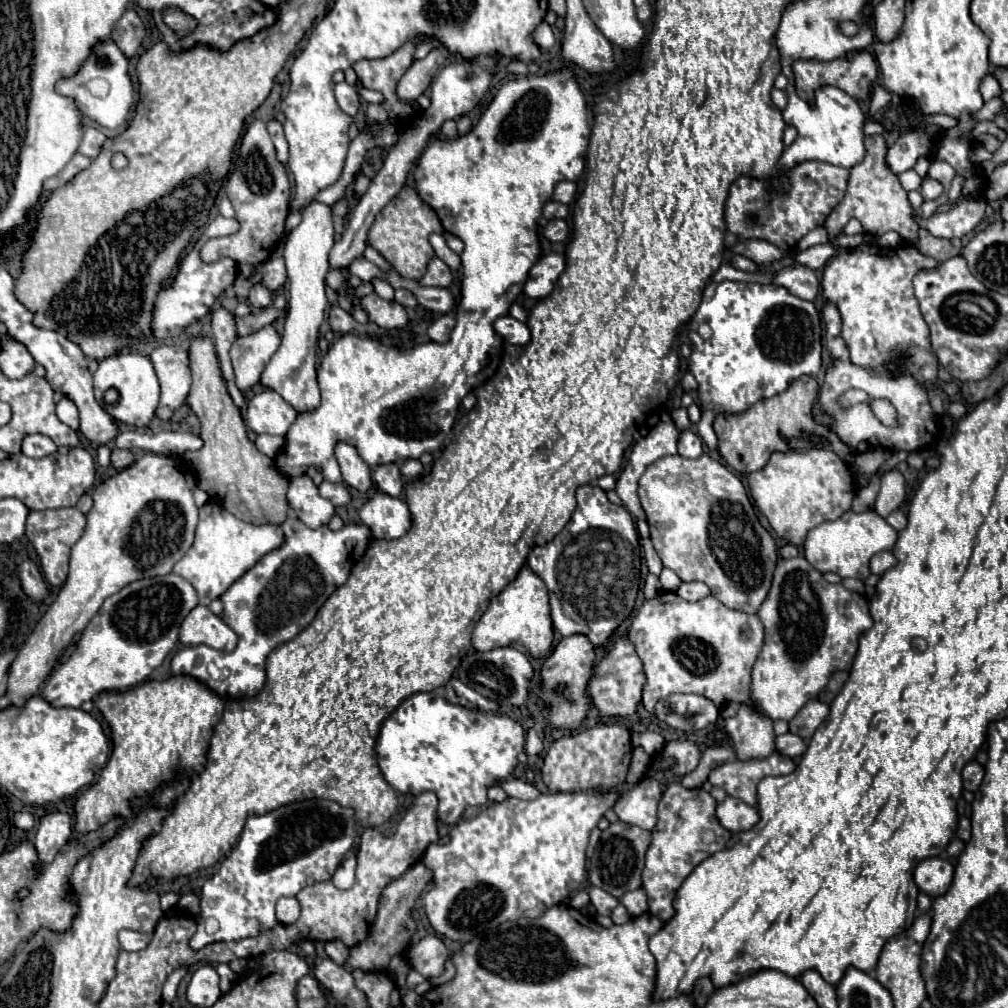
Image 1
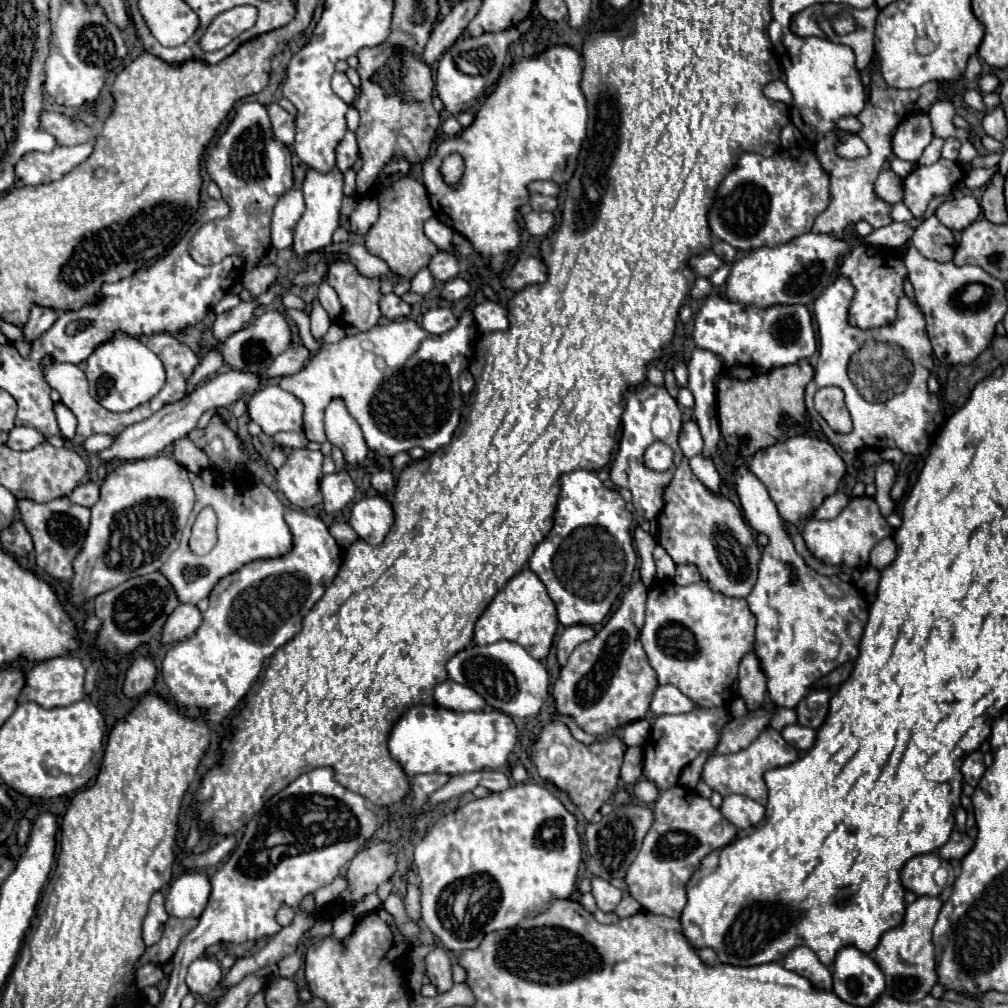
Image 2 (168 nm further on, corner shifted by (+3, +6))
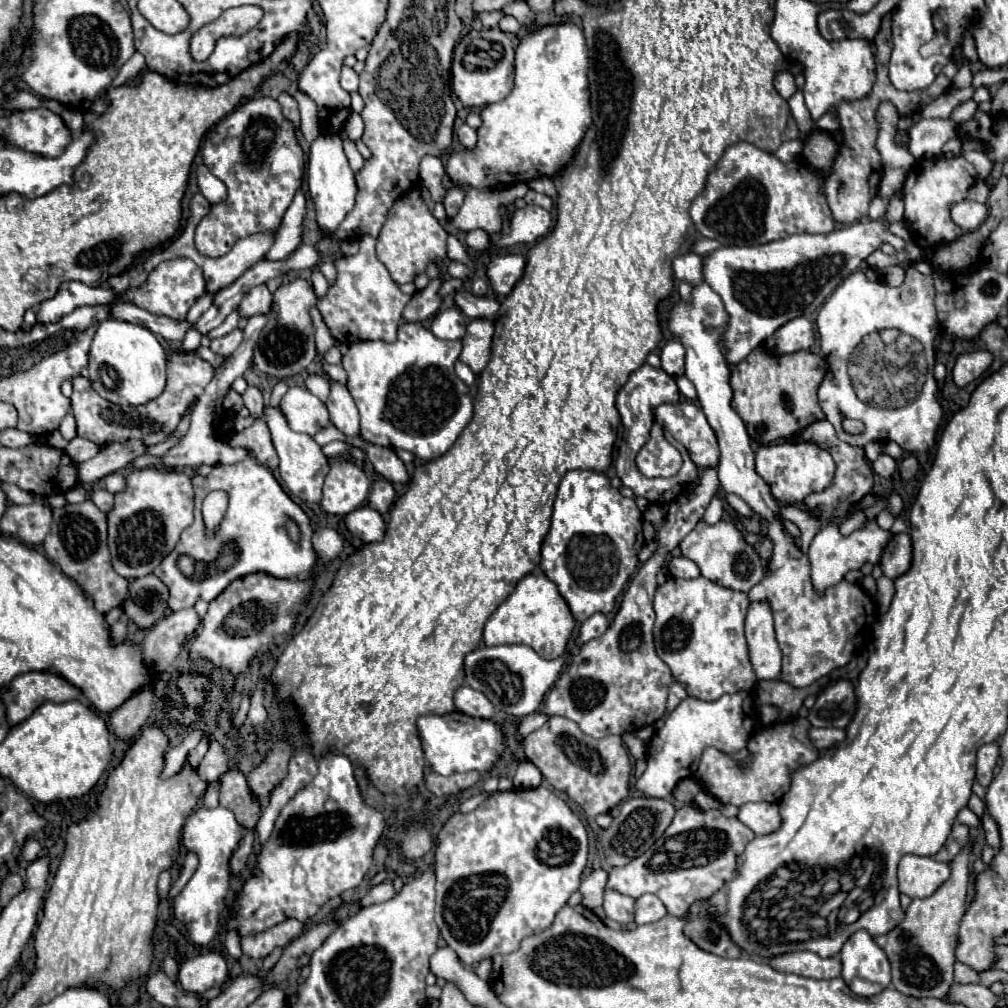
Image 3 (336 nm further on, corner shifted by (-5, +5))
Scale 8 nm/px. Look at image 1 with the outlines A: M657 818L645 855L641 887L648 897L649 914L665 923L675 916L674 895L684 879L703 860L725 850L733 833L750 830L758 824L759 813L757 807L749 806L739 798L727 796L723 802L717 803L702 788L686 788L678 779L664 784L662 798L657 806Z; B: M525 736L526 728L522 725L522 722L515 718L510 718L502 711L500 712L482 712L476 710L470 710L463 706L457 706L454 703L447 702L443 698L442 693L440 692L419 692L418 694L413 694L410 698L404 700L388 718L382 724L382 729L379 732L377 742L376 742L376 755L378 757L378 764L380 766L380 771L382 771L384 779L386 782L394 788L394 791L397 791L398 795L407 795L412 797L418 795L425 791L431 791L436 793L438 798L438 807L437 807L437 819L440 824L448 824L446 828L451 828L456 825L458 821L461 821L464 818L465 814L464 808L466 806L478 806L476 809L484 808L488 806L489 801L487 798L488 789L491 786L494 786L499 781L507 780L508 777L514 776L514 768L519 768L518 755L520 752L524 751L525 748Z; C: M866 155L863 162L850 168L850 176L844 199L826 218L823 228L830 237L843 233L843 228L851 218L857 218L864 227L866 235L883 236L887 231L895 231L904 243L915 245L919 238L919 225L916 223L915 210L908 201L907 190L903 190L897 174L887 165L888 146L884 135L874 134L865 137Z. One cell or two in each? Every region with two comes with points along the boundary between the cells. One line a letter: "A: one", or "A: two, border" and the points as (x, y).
A: two, border (717, 803), (715, 816), (732, 833)
B: one
C: one

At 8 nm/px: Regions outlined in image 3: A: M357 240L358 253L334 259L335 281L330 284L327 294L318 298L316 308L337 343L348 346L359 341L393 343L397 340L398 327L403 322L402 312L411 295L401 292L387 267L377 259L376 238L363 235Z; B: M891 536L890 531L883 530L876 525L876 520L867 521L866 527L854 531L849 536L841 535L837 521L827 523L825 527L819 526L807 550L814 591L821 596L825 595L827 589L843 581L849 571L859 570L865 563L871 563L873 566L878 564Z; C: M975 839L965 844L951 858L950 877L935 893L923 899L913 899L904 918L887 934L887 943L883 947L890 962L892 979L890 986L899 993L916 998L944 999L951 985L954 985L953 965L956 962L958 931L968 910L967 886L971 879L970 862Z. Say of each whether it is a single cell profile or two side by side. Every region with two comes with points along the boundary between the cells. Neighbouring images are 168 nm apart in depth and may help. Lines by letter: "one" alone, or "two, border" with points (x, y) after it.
A: one
B: one
C: one

